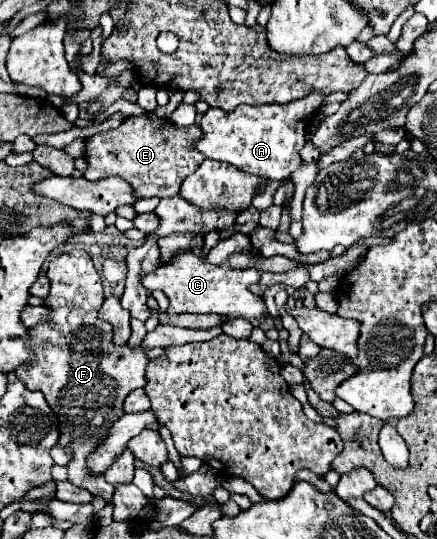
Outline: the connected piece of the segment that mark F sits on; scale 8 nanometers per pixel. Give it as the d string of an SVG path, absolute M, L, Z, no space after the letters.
M75 250L71 254L61 254L51 258L49 270L49 294L45 298L45 306L51 310L49 320L37 324L29 330L29 346L33 346L33 360L17 366L17 378L27 386L27 390L43 392L47 404L53 408L59 418L61 428L61 446L73 448L73 458L69 462L69 482L85 488L93 496L101 496L105 502L113 496L113 486L129 484L133 480L133 464L135 458L125 450L115 464L103 476L89 476L85 470L85 458L93 452L105 438L109 426L123 416L123 400L125 396L145 386L145 366L147 356L145 348L167 348L181 346L187 342L201 342L219 336L221 326L209 330L189 330L179 326L157 326L157 330L149 332L143 340L143 348L131 350L125 346L115 346L111 342L113 328L111 324L97 318L97 310L101 308L105 296L101 278L93 266L91 256L85 250Z

